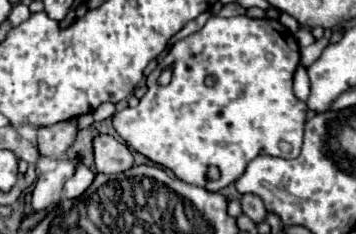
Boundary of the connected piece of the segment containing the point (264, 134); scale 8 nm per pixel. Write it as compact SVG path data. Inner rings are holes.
M211 16L199 32L173 44L167 58L147 76L147 94L135 108L115 112L113 126L133 150L147 156L155 164L169 168L179 180L217 192L235 182L245 172L247 164L259 154L297 158L301 152L307 104L297 100L293 94L293 74L297 66L299 44L279 20L259 20L249 16ZM165 68L171 68L173 76L167 86L159 86L157 78ZM209 74L215 78L213 86L205 84L205 78ZM207 166L219 166L221 178L207 182Z

